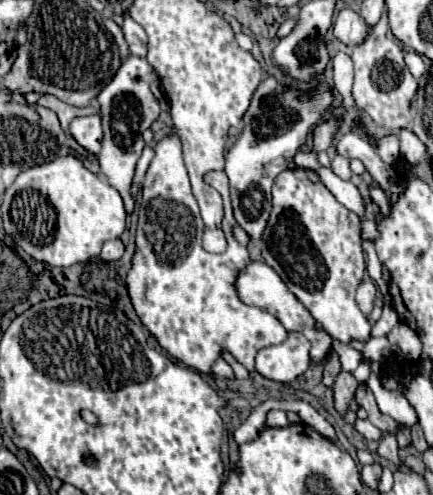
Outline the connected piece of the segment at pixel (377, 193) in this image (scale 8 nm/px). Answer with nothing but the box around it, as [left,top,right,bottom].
[368,182,388,214]

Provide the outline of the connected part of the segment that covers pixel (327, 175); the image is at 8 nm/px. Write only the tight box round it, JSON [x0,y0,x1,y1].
[318,167,366,220]

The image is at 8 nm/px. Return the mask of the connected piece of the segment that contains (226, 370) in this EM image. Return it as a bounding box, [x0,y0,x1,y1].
[212,358,232,380]

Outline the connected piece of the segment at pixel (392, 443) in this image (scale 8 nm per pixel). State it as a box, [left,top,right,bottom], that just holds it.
[378,434,400,464]

